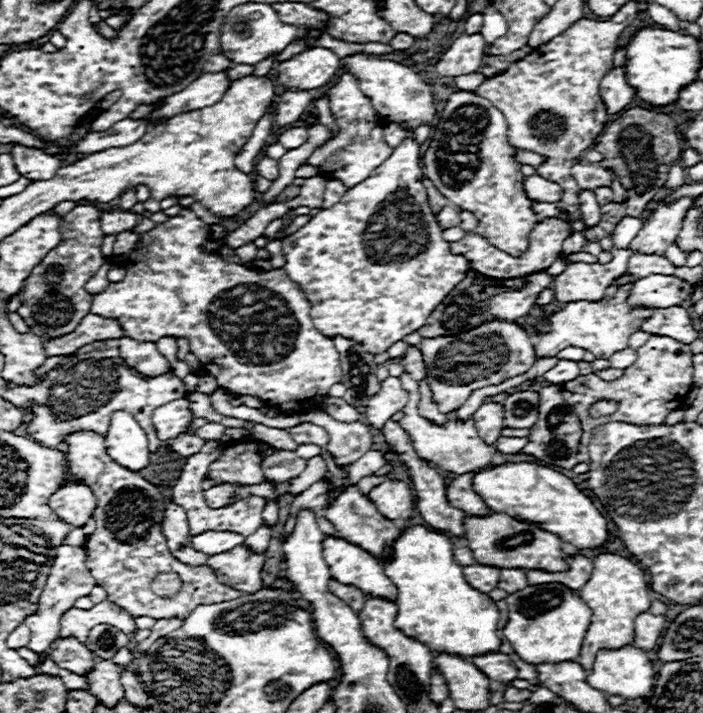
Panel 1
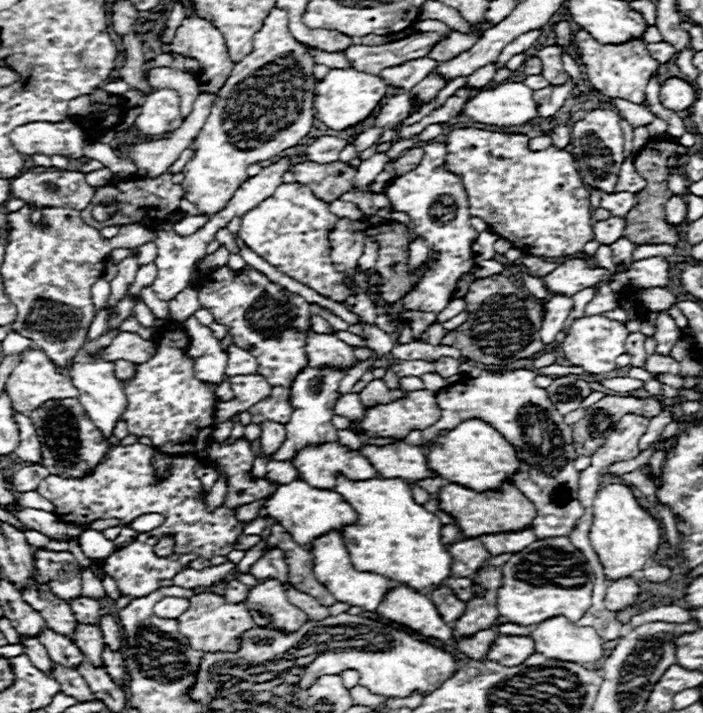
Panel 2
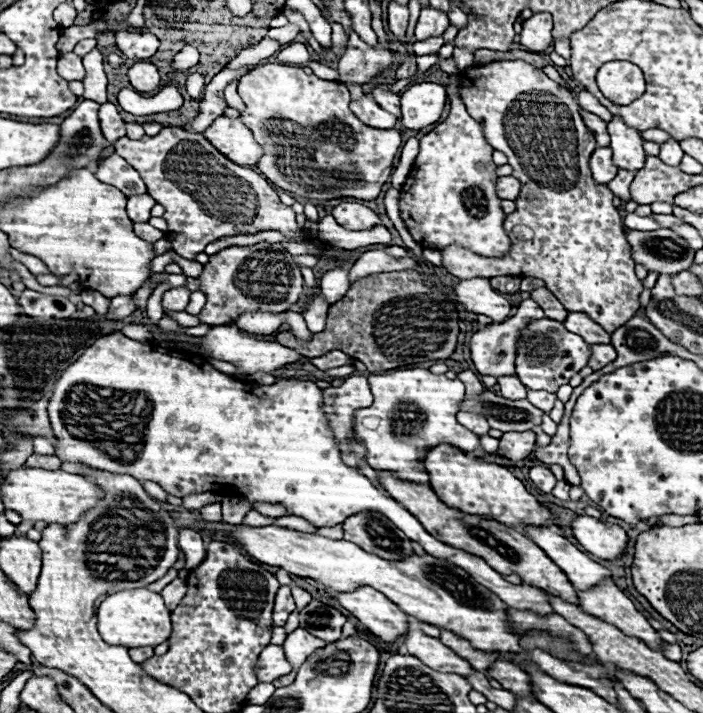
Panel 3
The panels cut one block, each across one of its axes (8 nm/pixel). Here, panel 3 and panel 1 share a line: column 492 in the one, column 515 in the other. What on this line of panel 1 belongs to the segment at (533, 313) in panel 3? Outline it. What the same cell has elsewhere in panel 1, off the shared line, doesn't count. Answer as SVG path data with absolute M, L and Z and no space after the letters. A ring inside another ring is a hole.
M502 320L484 322L482 326L476 326L472 330L466 330L454 336L438 336L438 338L422 340L420 352L426 364L426 382L430 384L432 400L438 404L438 410L442 414L450 414L458 410L474 390L502 384L508 378L524 374L534 364L534 344L532 344L530 334L518 334L518 324L502 322Z

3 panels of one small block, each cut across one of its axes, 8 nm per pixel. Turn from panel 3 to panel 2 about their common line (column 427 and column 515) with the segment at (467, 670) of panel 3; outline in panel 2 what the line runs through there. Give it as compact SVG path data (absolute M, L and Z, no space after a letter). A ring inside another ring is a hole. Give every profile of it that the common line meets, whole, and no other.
M498 636L486 658L502 662L504 666L518 666L524 662L530 654L534 654L534 642L528 636Z

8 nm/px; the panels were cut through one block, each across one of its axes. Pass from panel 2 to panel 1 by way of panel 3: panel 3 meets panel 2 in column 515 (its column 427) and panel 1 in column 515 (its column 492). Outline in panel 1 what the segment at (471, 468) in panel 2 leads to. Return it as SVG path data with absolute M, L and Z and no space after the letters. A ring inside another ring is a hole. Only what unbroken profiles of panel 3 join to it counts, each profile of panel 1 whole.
M532 462L484 468L474 476L474 490L482 494L490 510L508 514L516 520L538 524L542 530L560 536L562 540L574 544L578 550L592 550L608 542L606 520L594 502L584 496L568 476L552 468Z

